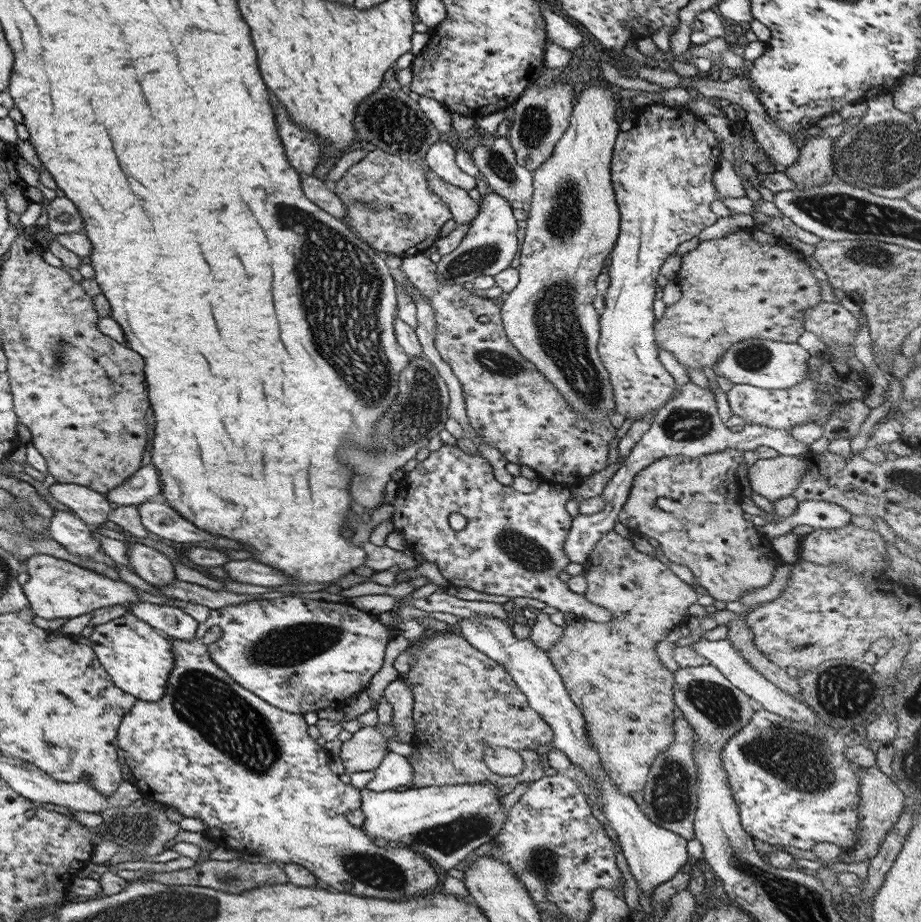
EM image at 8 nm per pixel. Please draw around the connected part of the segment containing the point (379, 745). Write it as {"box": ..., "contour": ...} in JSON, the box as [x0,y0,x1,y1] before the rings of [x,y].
{"box":[338,723,394,773],"contour":[[[377,723],[355,731],[349,740],[341,743],[338,757],[345,773],[374,771],[388,754],[387,742],[394,740],[394,726]]]}

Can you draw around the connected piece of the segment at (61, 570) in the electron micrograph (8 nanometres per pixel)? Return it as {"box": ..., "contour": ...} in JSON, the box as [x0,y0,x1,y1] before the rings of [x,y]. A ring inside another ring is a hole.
{"box":[21,554,141,620],"contour":[[[32,554],[22,564],[22,570],[27,573],[27,581],[21,585],[21,590],[26,596],[28,607],[34,616],[52,620],[81,616],[91,610],[116,604],[135,604],[141,602],[133,592],[132,586],[121,580],[111,580],[96,572],[71,564],[70,562],[53,558],[48,554]]]}

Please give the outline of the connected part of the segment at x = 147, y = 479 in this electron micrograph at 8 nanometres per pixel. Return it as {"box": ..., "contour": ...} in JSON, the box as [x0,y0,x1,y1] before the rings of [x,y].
{"box":[105,463,160,506],"contour":[[[150,463],[139,467],[131,476],[128,476],[114,489],[108,490],[105,500],[117,506],[139,504],[160,493],[160,482],[155,468]]]}

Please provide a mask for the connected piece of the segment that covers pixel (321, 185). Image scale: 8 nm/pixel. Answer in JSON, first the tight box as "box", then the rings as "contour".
{"box":[299,176,345,220],"contour":[[[302,176],[299,182],[301,182],[299,186],[302,187],[307,200],[313,202],[315,206],[330,216],[342,220],[345,216],[345,206],[341,204],[338,196],[331,191],[330,186],[313,176]]]}

